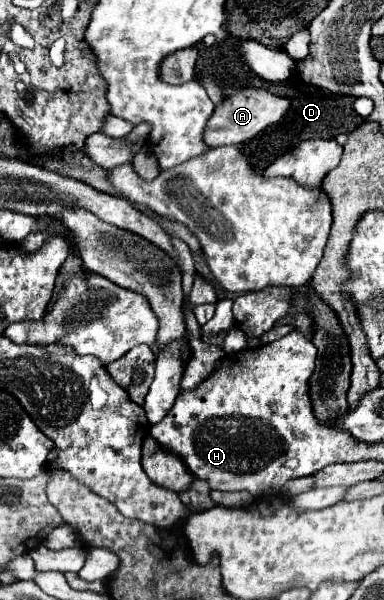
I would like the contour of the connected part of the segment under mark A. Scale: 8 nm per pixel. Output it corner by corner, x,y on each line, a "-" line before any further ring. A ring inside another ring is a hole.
239,88
235,94
227,96
221,106
215,108
211,120
207,122
203,140
211,148
247,142
255,138
259,132
263,132
267,126
277,124
287,110
289,110
289,100
283,96
275,96
263,88

